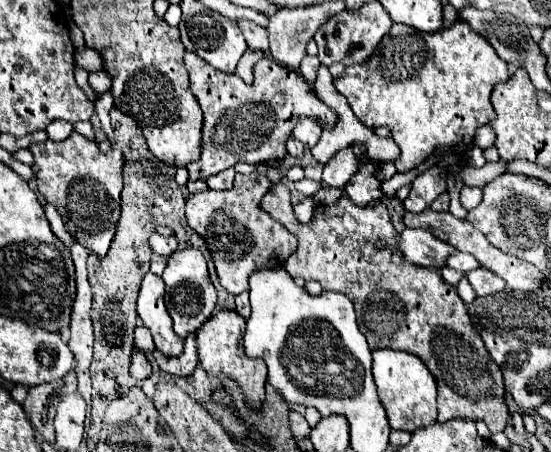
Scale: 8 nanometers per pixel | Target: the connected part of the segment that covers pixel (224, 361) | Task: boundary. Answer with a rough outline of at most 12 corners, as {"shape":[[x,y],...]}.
{"shape":[[218,311],[196,329],[210,377],[230,377],[252,409],[264,403],[266,367],[242,349],[246,321]]}

